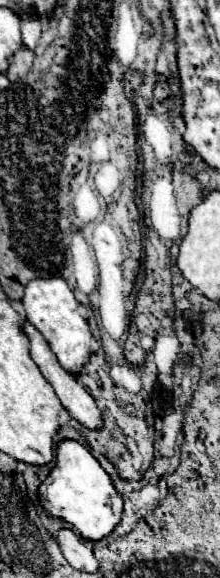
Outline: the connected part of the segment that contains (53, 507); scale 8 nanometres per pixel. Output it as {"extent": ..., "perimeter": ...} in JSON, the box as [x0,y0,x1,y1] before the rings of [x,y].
{"extent":[39,440,123,540],"perimeter":[[[61,440],[57,444],[55,468],[39,486],[39,500],[49,516],[69,522],[87,540],[101,540],[109,536],[123,516],[123,496],[117,492],[111,476],[77,440]]]}

